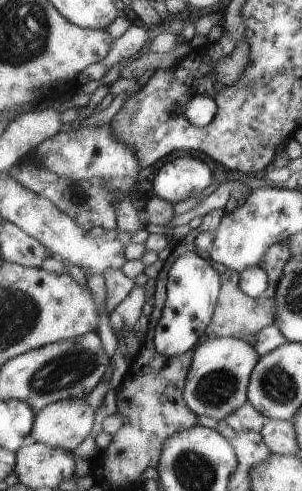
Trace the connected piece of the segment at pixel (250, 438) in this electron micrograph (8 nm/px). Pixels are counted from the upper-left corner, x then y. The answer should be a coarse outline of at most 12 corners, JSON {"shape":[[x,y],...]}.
{"shape":[[258,431],[238,432],[230,442],[239,471],[273,454]]}

